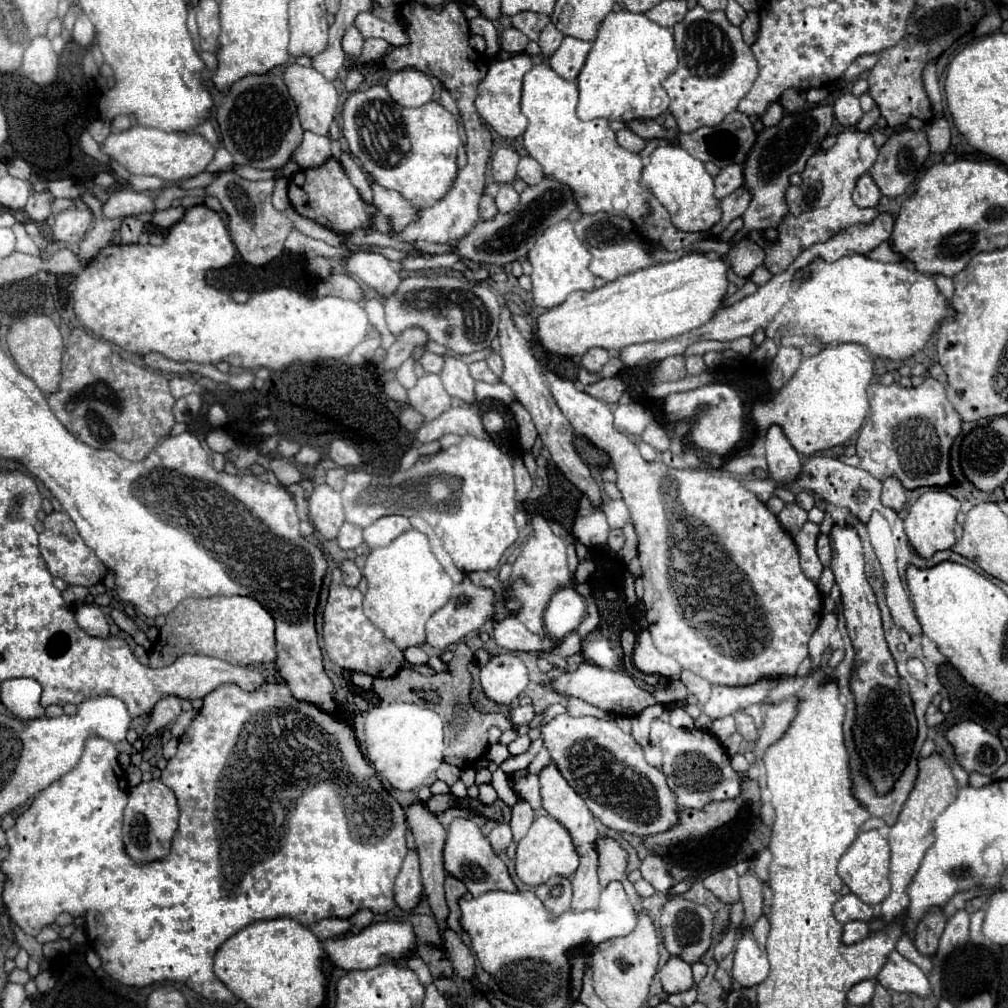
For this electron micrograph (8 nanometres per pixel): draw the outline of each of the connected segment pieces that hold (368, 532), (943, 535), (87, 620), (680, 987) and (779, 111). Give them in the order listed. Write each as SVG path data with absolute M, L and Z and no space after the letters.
M389 515L389 517L377 519L373 525L365 527L363 537L371 549L377 549L377 547L387 547L393 539L397 539L399 535L403 535L409 529L411 529L411 523L407 517Z
M927 491L913 503L913 507L903 523L905 523L905 533L909 537L909 543L913 545L917 555L929 559L937 551L945 551L955 545L953 527L955 527L955 517L957 517L959 509L961 509L961 503L945 491Z
M81 605L75 610L79 627L93 637L109 637L109 622L97 605Z
M671 957L661 967L659 977L661 977L661 985L663 985L665 993L681 993L695 985L691 963L683 961L681 957Z
M777 102L770 105L765 113L765 115L761 118L761 121L765 127L770 127L778 124L784 116L784 109L782 105Z

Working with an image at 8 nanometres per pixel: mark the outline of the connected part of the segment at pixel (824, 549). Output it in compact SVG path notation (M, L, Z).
M819 535L817 553L819 553L819 559L821 559L823 567L829 567L831 565L831 547L829 547L829 537L827 535Z

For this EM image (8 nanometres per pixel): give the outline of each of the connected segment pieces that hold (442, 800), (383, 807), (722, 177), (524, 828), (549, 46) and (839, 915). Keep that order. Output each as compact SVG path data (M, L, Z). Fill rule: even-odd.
M447 793L447 795L433 795L429 801L427 801L427 807L429 807L429 811L433 813L433 815L439 815L439 813L443 813L445 809L451 809L455 805L455 797L451 795L451 793Z
M263 683L263 687L259 687L259 691L253 691L253 693L245 693L243 689L235 685L219 685L215 691L205 695L201 711L197 713L197 717L191 721L191 725L185 729L185 733L179 739L175 757L169 759L165 771L161 771L161 781L177 797L179 827L175 831L175 837L171 841L171 851L167 857L155 859L147 865L137 865L125 853L125 845L119 833L119 827L121 827L119 817L123 817L123 809L127 805L129 785L125 779L125 771L117 763L117 747L99 735L91 735L85 741L85 749L83 749L79 763L69 773L65 773L61 779L57 779L47 789L43 789L39 797L35 797L31 807L7 831L9 857L1 863L1 869L7 875L7 883L3 889L3 901L7 905L11 921L19 925L25 933L35 937L43 927L53 925L59 913L83 917L87 925L89 945L99 953L101 967L105 965L105 973L111 975L115 981L123 985L131 985L131 987L149 987L161 981L177 981L177 983L185 983L189 989L193 989L205 999L235 1005L239 999L215 977L213 959L215 959L217 949L229 937L233 937L237 931L245 929L253 921L291 917L311 927L313 923L319 923L327 917L349 919L359 909L369 909L375 915L385 915L387 911L395 907L393 883L395 883L395 877L399 875L399 869L401 869L401 863L407 851L405 811L381 785L373 767L363 759L361 751L357 749L355 731L351 723L345 719L327 715L319 711L315 705L297 701L285 683L281 685Z
M741 165L723 167L721 173L715 177L715 197L717 199L727 197L735 189L739 189L743 183L745 183L745 175L743 175L743 167Z
M517 801L513 805L513 817L511 817L509 823L511 829L513 829L513 839L521 841L527 835L531 823L533 823L533 809L531 809L531 805L525 803L525 801Z
M549 23L549 25L541 31L541 37L539 37L541 53L543 53L545 57L553 55L553 53L559 49L561 41L563 41L563 33L561 33L553 23Z
M851 893L845 895L845 897L841 897L835 903L833 911L835 911L835 919L839 923L843 923L843 925L849 923L849 921L867 921L867 919L873 917L873 907L865 905L859 897L855 897Z

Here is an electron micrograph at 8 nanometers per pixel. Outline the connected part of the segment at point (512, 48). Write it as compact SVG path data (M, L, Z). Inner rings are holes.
M505 29L503 35L501 35L501 49L507 51L507 53L523 53L525 47L527 47L529 39L517 31L517 29Z

